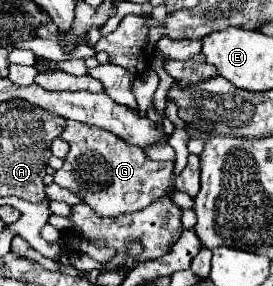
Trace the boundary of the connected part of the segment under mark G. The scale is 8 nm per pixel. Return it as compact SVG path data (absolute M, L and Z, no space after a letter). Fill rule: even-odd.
M68 120L62 138L70 144L70 154L64 160L64 166L54 174L54 182L74 190L96 214L104 218L142 210L174 190L172 162L154 162L144 154L144 150L128 146L112 132Z

